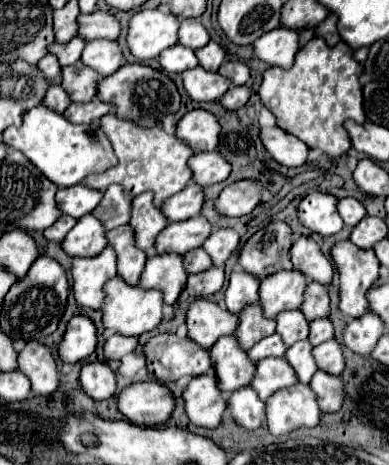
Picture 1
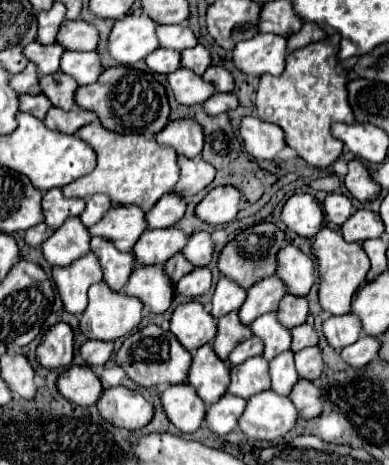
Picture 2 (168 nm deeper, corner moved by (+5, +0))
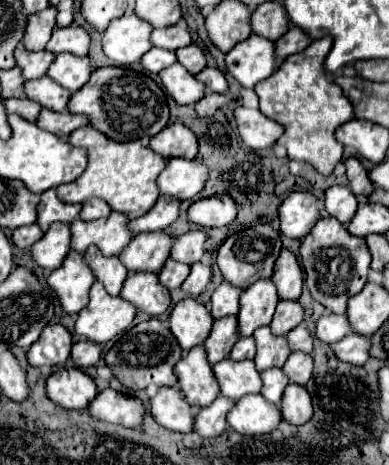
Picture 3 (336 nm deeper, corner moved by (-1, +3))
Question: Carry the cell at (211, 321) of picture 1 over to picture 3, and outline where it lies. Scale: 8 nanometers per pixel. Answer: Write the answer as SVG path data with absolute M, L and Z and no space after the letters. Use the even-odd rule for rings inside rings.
M182 299L170 313L170 331L182 351L188 351L204 343L204 337L208 337L212 329L212 321L214 319L210 311L202 303L194 299Z

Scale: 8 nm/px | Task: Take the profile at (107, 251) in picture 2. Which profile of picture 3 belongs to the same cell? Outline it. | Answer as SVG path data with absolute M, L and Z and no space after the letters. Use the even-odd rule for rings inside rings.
M90 247L84 253L84 261L92 269L96 281L100 281L112 297L120 295L120 289L122 289L122 285L126 281L128 271L124 269L124 265L120 263L118 257L104 257L98 249Z

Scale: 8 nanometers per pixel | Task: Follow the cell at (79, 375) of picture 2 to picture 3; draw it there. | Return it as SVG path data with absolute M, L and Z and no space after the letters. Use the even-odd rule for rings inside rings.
M58 369L46 379L46 397L62 409L86 409L88 401L96 397L96 383L84 371Z

